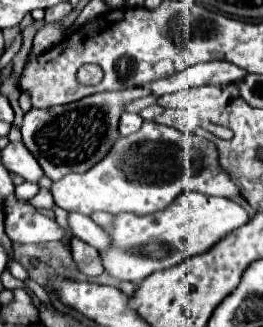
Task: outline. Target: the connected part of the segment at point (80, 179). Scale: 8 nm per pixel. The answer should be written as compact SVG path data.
M144 120L140 132L116 140L112 152L94 164L84 174L68 174L54 182L50 192L54 202L68 212L136 212L138 216L164 210L178 194L194 190L208 196L238 196L236 184L218 164L218 150L212 142L200 138L200 146L194 144L192 136L184 136L176 128L168 128L150 120Z

